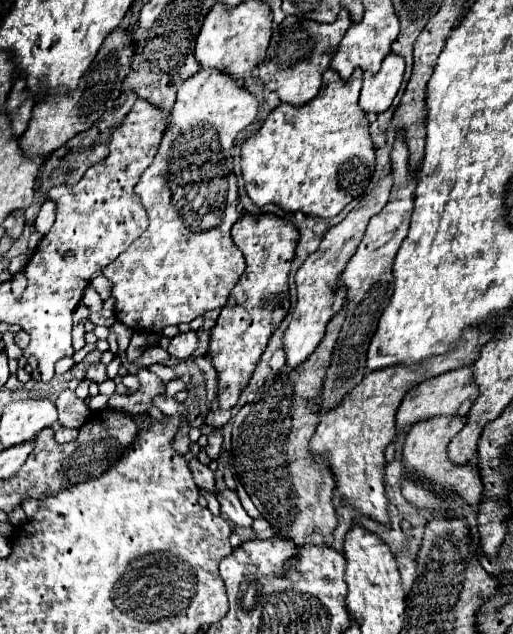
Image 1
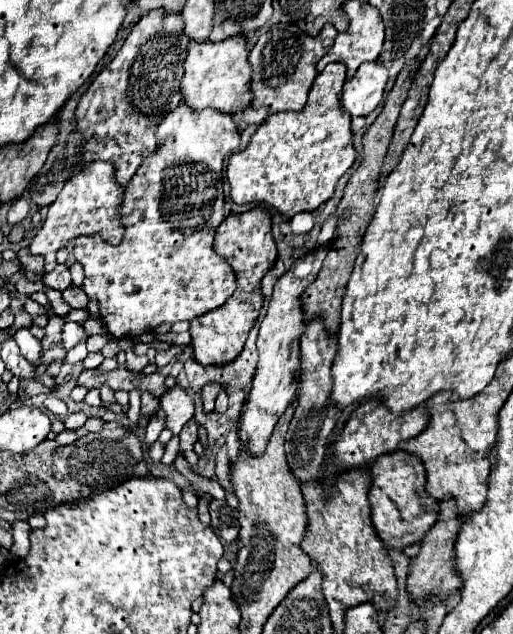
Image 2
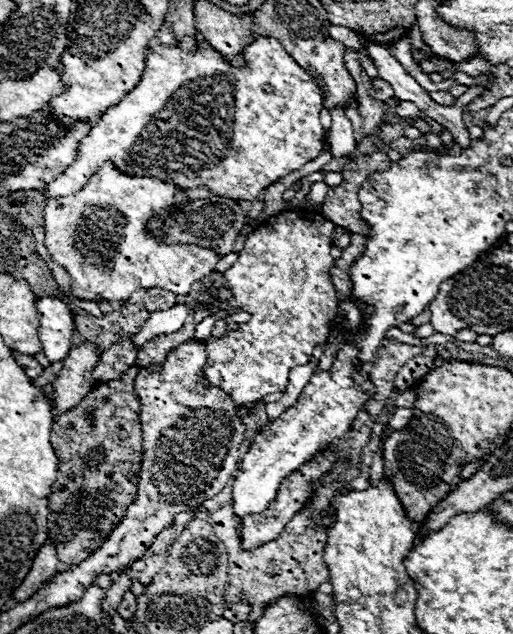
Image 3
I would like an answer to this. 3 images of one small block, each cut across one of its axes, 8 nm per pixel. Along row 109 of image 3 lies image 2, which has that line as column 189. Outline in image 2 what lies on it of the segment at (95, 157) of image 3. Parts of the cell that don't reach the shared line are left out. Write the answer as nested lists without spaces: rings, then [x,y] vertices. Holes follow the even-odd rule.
[[[180,104],[176,110],[172,110],[158,126],[156,130],[156,140],[158,140],[158,148],[154,154],[150,154],[142,166],[136,170],[134,178],[130,180],[130,184],[126,186],[126,192],[124,192],[124,200],[122,200],[122,206],[120,206],[120,218],[122,218],[122,226],[124,226],[124,236],[122,236],[122,242],[118,246],[106,242],[104,238],[98,238],[98,234],[92,234],[92,236],[84,236],[84,238],[78,238],[74,240],[74,248],[72,248],[72,254],[74,258],[84,266],[84,272],[86,272],[86,278],[84,278],[84,292],[90,300],[98,300],[98,306],[100,306],[100,320],[104,322],[106,330],[116,336],[116,338],[138,338],[140,334],[144,332],[152,332],[156,326],[160,324],[174,324],[174,322],[192,322],[194,318],[222,306],[230,296],[232,292],[236,290],[236,276],[232,272],[232,268],[212,250],[212,240],[214,240],[214,232],[216,228],[220,226],[220,222],[224,220],[224,192],[222,192],[222,162],[224,158],[238,150],[238,144],[240,144],[240,132],[236,128],[236,122],[230,114],[222,114],[218,110],[200,110],[200,112],[194,112],[190,110],[186,104]]]

